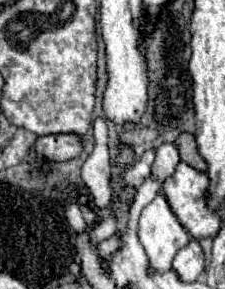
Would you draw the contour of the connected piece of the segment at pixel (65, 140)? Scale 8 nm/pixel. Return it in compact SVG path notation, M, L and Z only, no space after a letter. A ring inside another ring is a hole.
M75 133L63 135L43 135L35 141L35 153L49 159L49 161L69 161L79 157L83 151L81 137Z

